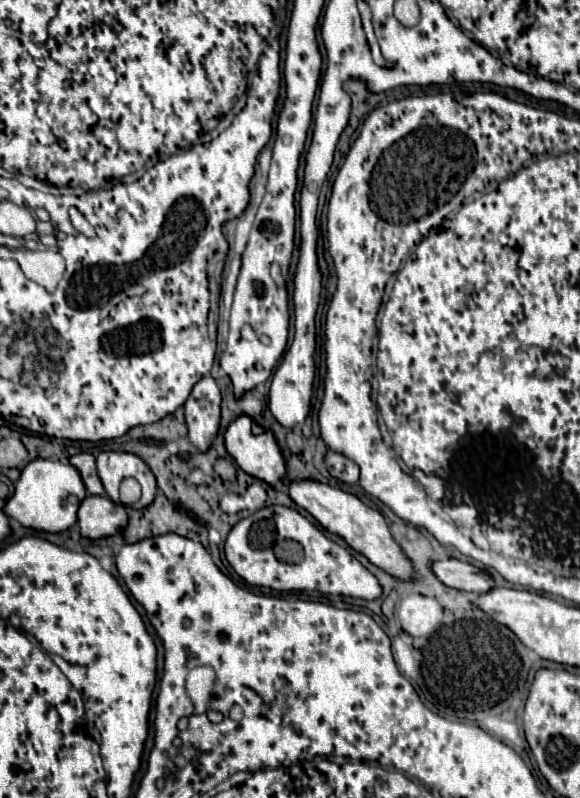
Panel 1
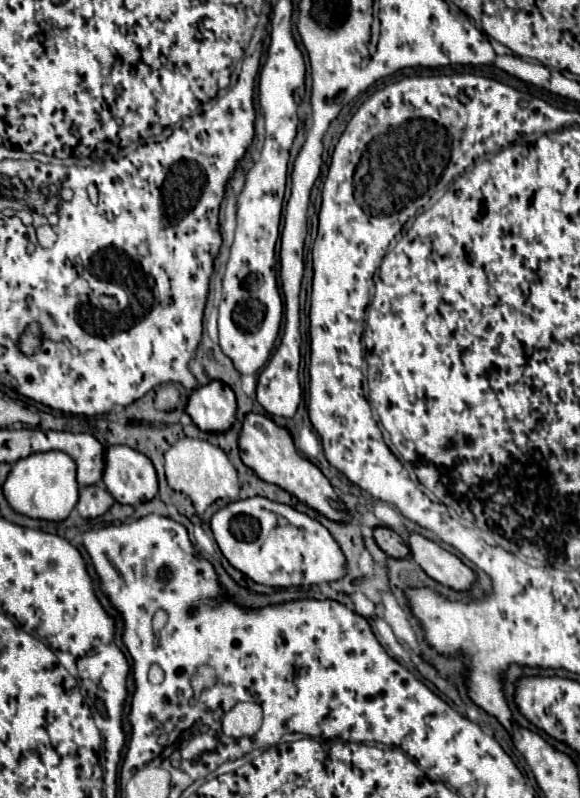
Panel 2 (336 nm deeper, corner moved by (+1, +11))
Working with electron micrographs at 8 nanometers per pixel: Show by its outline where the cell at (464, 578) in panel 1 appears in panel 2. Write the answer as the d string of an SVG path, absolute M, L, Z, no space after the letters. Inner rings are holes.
M386 527L374 529L374 539L380 545L380 549L384 553L388 553L390 557L394 557L394 559L410 557L410 549L408 549L406 541L398 533L394 533L392 529L386 529Z

